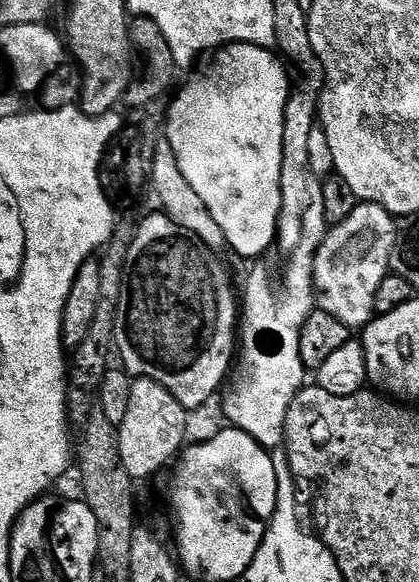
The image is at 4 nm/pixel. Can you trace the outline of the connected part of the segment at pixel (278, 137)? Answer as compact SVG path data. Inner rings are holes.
M228 44L221 50L213 53L214 61L210 64L206 76L199 80L194 80L178 97L174 100L174 105L170 108L170 117L164 120L164 140L168 143L169 151L174 154L174 161L180 166L180 174L188 178L188 186L200 194L204 201L204 206L212 218L216 218L216 226L224 234L227 245L235 248L242 256L262 256L269 250L270 244L275 243L278 235L278 215L281 212L281 162L282 151L284 150L284 126L285 126L285 108L289 102L292 93L292 82L286 77L286 68L280 61L274 57L275 53L268 48L261 48L255 44Z

